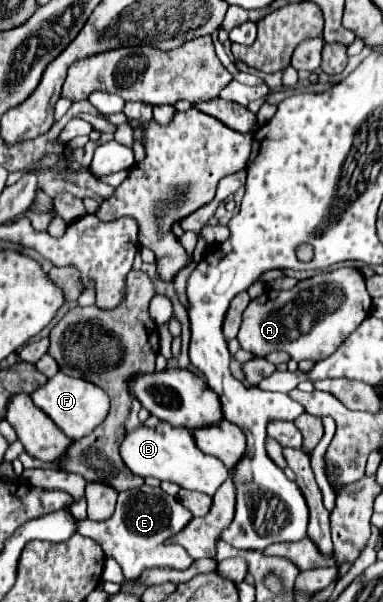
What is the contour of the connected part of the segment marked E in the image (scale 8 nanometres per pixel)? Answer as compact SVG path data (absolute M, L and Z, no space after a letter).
M137 487L137 489L127 489L119 493L115 513L105 519L105 521L91 521L91 519L81 519L77 521L77 531L85 537L95 539L107 557L113 557L121 569L125 581L141 577L143 571L147 569L157 569L157 567L171 567L171 569L187 569L193 559L185 553L183 547L175 545L163 545L163 541L175 533L179 533L189 519L193 519L191 511L185 509L175 497L167 495L161 487Z

